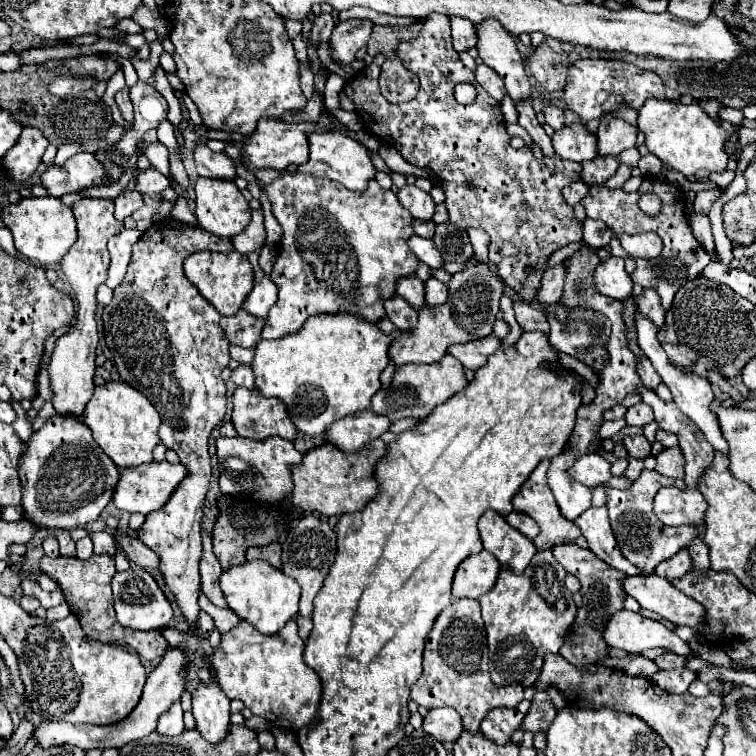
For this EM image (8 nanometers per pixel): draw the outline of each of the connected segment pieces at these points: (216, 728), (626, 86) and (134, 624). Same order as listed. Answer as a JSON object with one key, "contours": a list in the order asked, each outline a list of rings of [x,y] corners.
{"contours":[[[[204,657],[204,663],[208,665],[212,679],[208,683],[200,683],[192,691],[192,713],[196,719],[196,729],[202,737],[210,743],[218,743],[230,727],[230,699],[224,691],[220,691],[216,671],[208,657]]],[[[580,59],[568,71],[568,83],[564,87],[566,107],[578,113],[582,121],[600,119],[604,113],[622,107],[640,109],[648,97],[666,99],[662,79],[652,73],[638,69],[632,63],[624,63],[618,59]]],[[[132,567],[124,573],[116,573],[112,579],[112,589],[114,589],[116,617],[124,627],[140,629],[140,631],[154,631],[154,629],[166,627],[170,623],[170,619],[172,619],[170,601],[164,597],[164,593],[160,591],[160,587],[156,585],[154,577],[148,571],[144,571],[140,567]]]]}

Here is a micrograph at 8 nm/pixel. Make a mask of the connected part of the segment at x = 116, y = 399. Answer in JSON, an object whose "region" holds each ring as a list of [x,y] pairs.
{"region":[[[108,381],[102,387],[94,387],[94,395],[88,401],[80,421],[92,431],[94,441],[118,467],[136,467],[152,461],[152,449],[160,443],[158,427],[160,415],[140,391],[128,387],[124,381]]]}

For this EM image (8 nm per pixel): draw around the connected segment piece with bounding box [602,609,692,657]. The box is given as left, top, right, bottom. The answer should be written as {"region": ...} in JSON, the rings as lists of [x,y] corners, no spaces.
{"region":[[[626,609],[616,611],[612,615],[602,637],[608,643],[608,647],[618,647],[624,649],[626,653],[642,653],[652,647],[664,647],[682,657],[692,655],[688,643],[674,635],[666,625]]]}

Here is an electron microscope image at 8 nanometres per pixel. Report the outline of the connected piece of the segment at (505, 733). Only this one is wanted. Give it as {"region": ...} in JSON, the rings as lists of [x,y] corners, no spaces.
{"region":[[[496,707],[496,709],[488,711],[484,721],[480,723],[480,729],[488,739],[504,745],[510,741],[510,735],[522,725],[522,719],[524,719],[524,715],[518,709]]]}

